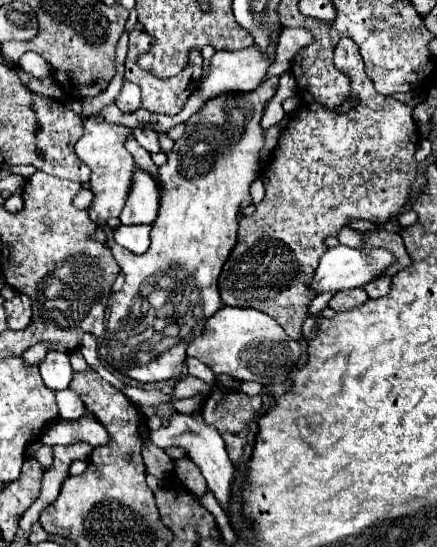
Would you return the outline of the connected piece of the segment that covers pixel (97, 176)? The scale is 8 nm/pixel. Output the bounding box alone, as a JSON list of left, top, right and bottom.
[76,117,132,225]

